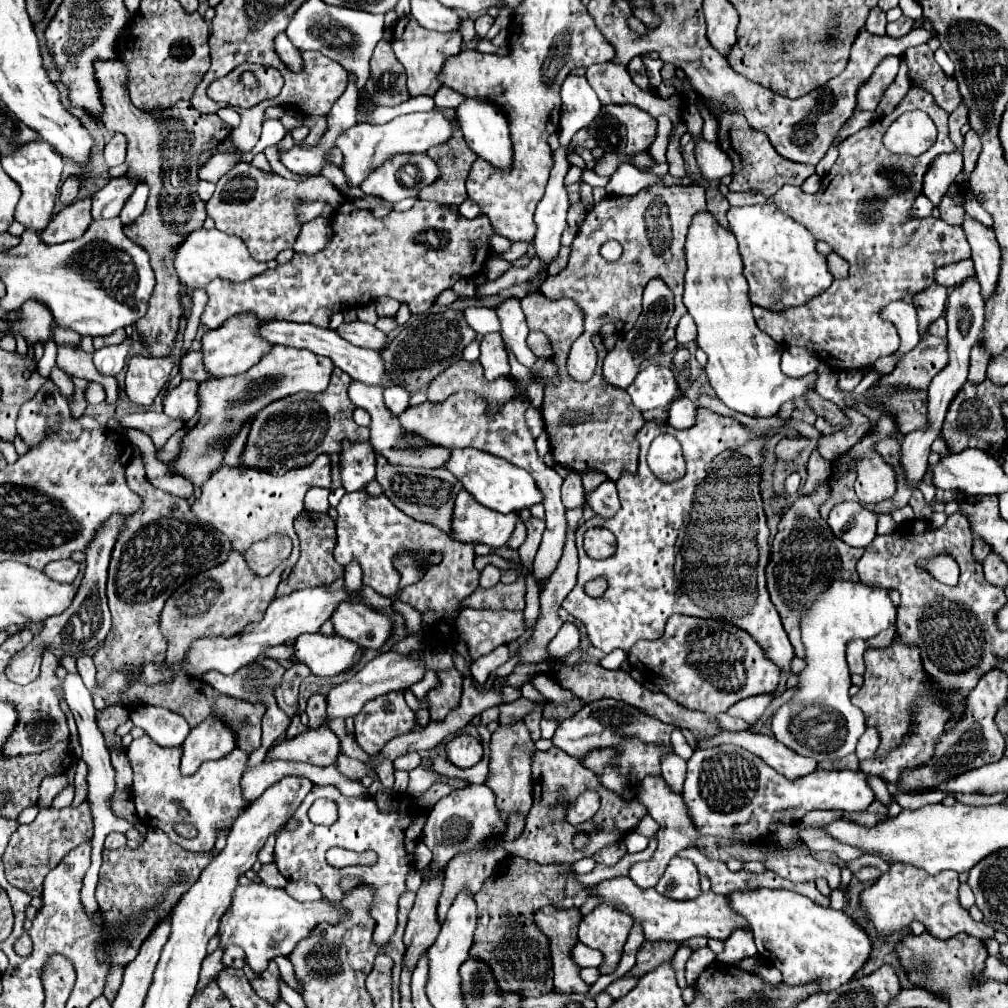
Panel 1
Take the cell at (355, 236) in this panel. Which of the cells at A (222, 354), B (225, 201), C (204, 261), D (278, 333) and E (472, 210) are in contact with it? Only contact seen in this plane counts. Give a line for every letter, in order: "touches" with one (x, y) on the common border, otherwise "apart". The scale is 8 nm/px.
A: touches (237, 314)
B: touches (340, 204)
C: touches (235, 282)
D: touches (299, 323)
E: touches (468, 219)

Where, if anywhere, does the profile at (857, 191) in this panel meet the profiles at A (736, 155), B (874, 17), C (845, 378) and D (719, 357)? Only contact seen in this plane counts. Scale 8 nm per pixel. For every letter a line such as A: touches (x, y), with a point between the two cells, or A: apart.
A: touches (783, 186)
B: apart
C: touches (853, 370)
D: touches (762, 331)

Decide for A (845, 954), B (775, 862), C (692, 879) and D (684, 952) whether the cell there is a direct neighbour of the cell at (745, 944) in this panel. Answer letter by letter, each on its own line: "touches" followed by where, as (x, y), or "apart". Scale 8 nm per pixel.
A: touches (754, 943)
B: apart
C: apart
D: apart

